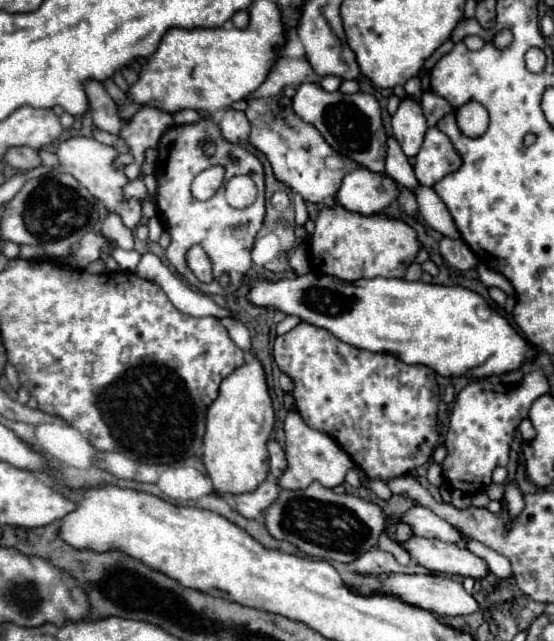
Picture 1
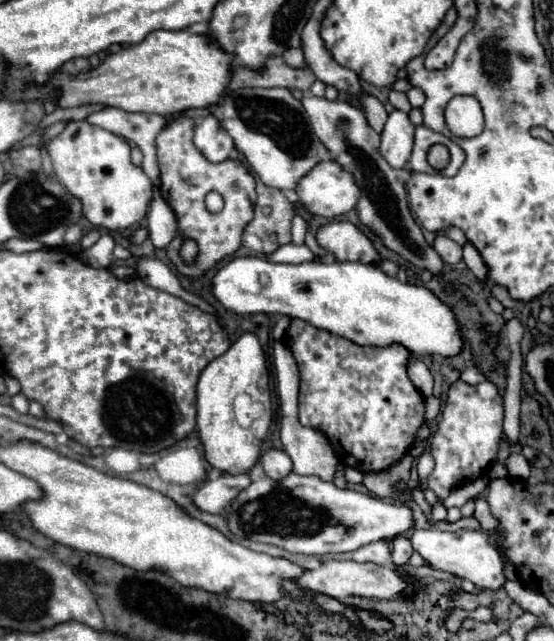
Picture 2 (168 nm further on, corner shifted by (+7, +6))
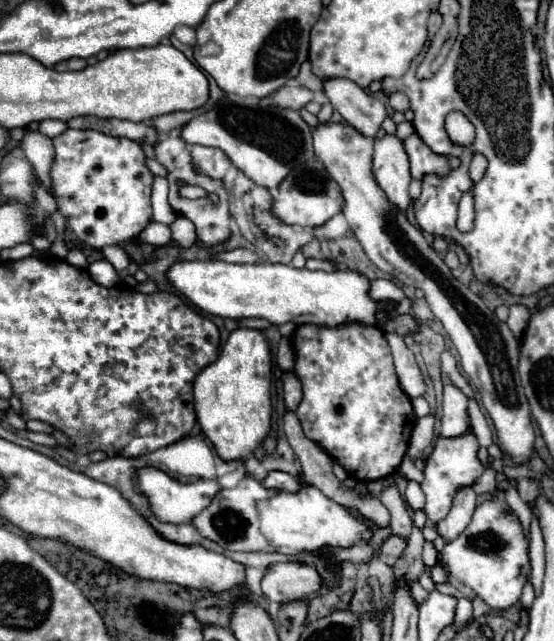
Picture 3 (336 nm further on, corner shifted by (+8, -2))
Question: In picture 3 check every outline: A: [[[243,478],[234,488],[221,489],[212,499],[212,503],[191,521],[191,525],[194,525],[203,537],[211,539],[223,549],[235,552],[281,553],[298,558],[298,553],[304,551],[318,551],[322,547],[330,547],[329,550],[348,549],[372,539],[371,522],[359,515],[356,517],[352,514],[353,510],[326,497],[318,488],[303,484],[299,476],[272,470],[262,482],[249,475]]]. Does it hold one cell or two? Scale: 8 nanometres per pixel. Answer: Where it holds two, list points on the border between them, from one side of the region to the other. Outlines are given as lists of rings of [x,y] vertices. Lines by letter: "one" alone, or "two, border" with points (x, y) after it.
A: two, border (262, 482), (267, 487), (288, 491), (295, 491), (302, 483)

